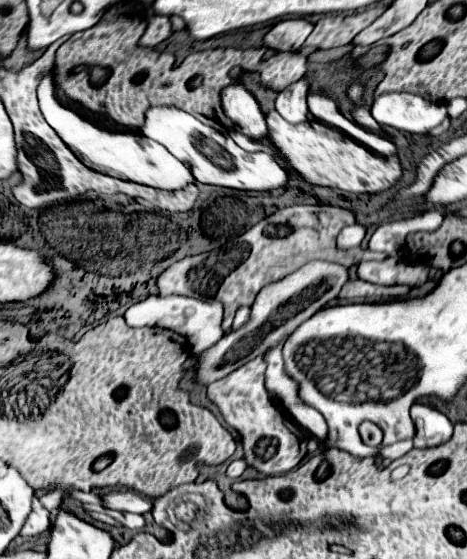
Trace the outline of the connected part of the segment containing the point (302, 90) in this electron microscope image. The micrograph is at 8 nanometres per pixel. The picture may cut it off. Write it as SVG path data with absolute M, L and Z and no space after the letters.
M296 81L296 83L288 85L286 89L282 89L282 91L276 95L276 105L274 105L274 109L276 109L286 121L292 121L292 123L310 121L310 119L314 119L314 117L308 113L306 97L308 97L308 83L306 83L306 81Z

